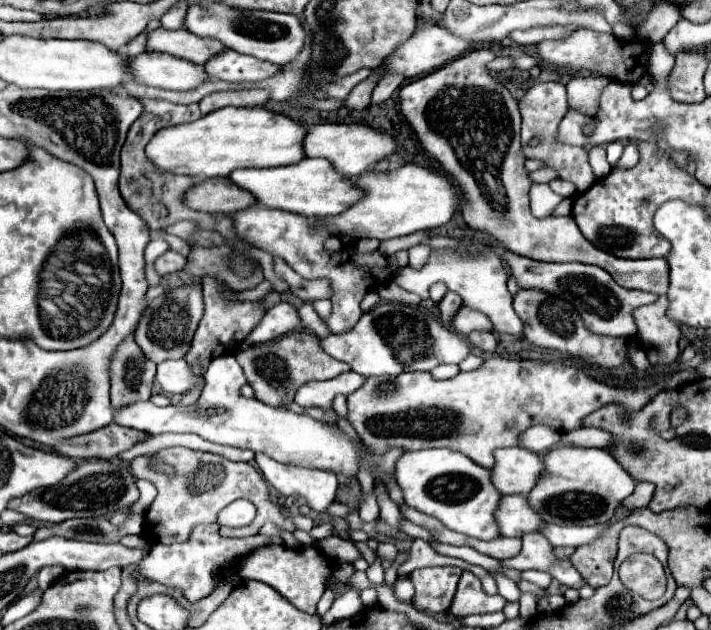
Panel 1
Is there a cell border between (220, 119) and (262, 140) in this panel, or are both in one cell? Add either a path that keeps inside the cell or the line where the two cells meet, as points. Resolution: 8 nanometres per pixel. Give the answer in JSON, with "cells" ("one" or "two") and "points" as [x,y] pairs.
{"cells":"one","points":[[237,133]]}

